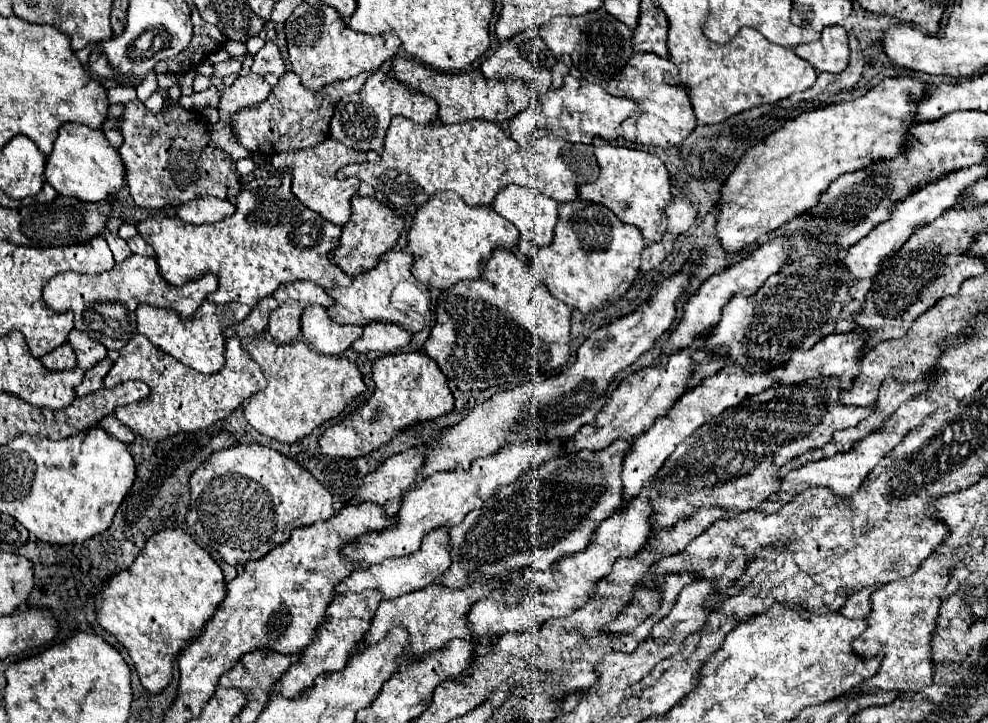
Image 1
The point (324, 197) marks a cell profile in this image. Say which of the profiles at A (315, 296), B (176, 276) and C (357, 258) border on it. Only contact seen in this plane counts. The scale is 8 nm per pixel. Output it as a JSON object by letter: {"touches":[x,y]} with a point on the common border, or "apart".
{"A":"apart","B":{"touches":[304,204]},"C":{"touches":[350,210]}}

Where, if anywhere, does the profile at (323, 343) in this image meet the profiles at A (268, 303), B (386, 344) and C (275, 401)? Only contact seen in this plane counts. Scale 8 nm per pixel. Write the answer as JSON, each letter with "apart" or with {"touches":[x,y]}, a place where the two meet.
{"A":"apart","B":{"touches":[358,338]},"C":{"touches":[320,352]}}

